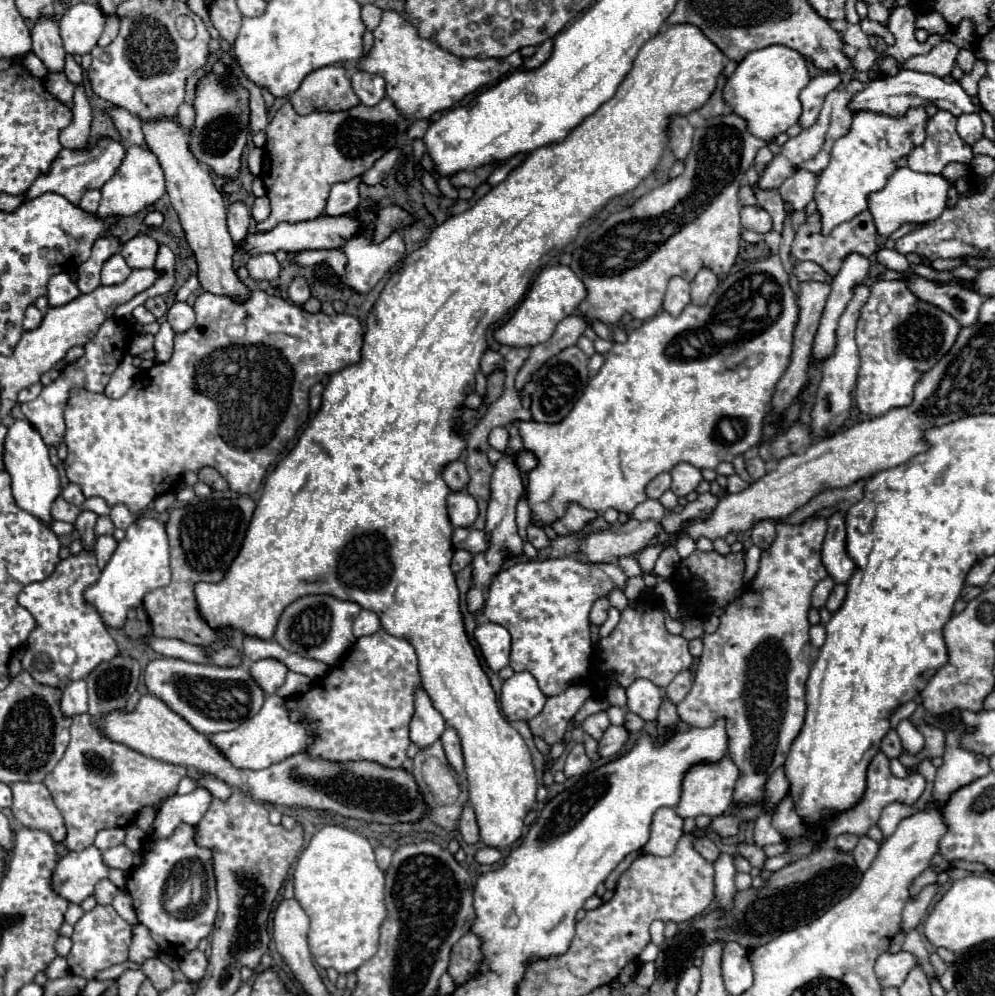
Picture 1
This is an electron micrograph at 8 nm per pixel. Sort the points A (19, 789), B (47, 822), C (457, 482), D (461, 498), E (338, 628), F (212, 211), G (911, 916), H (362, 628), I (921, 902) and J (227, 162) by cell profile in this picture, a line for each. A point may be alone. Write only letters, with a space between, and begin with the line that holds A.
A B
C
D
E
F
G I
H
J

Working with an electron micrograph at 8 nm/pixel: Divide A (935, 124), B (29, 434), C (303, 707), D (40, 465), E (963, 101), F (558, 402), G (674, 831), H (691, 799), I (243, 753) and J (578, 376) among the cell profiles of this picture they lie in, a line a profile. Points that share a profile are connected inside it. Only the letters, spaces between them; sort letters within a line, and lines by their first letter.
A
B D
C
E
F J
G
H
I

